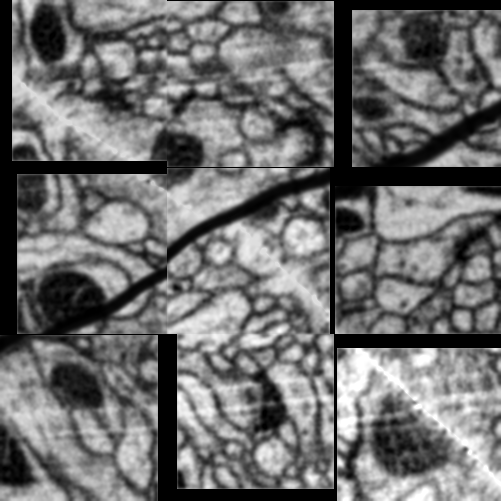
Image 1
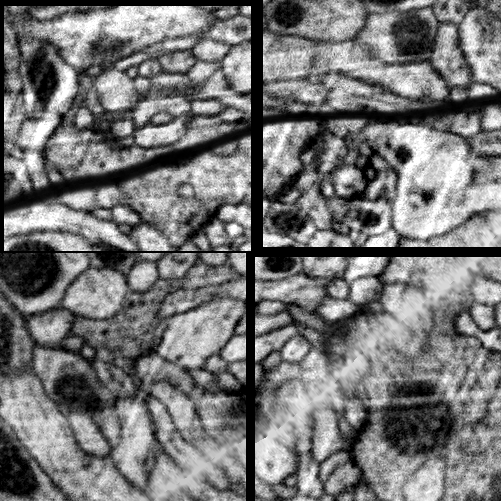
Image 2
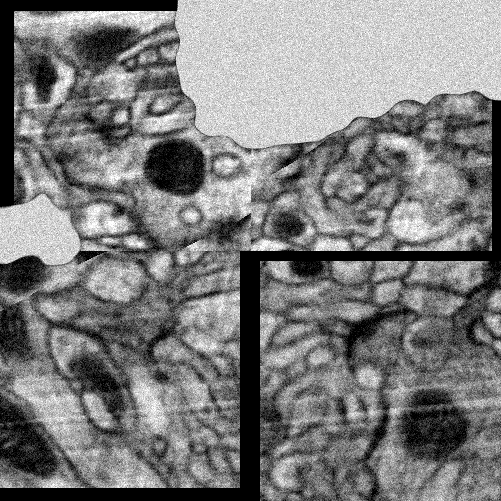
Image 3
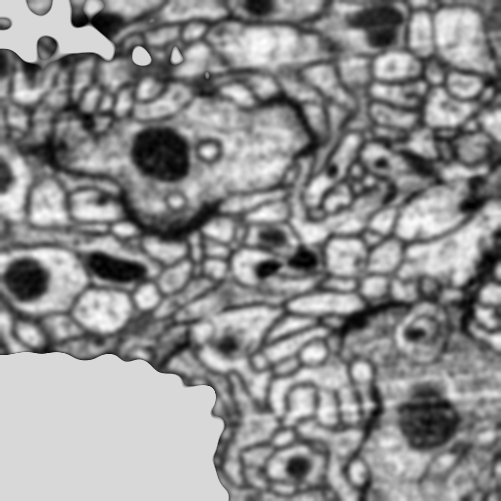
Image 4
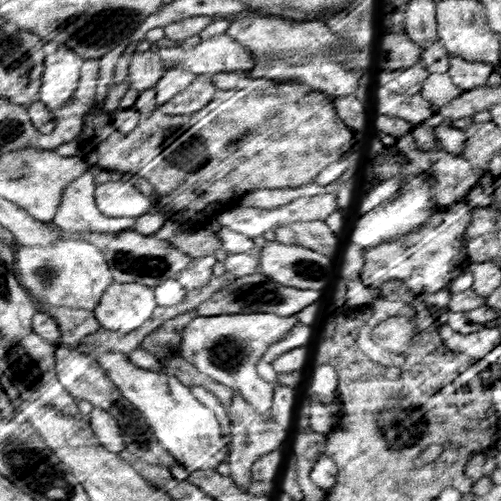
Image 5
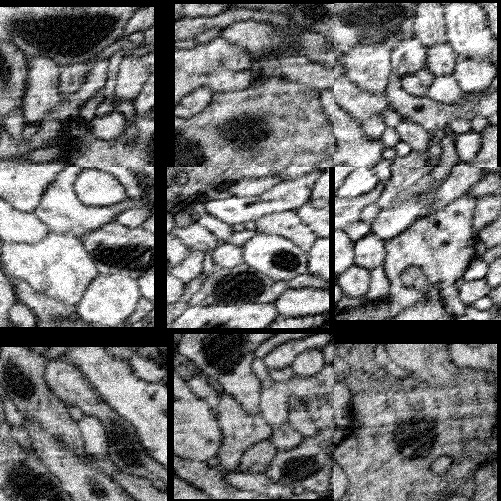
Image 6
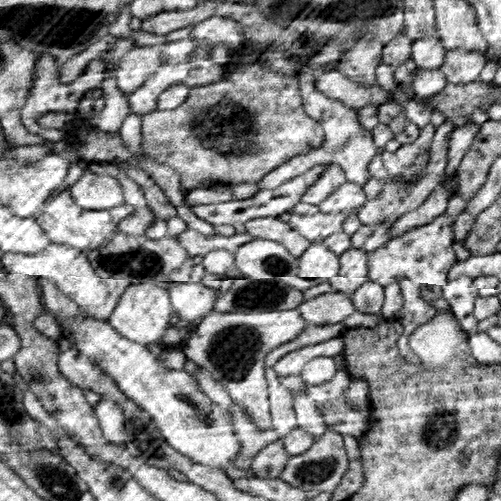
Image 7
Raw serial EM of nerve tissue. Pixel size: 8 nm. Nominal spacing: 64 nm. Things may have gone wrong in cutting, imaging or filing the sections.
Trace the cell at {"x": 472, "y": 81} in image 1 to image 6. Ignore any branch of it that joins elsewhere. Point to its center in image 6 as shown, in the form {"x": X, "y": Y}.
{"x": 430, "y": 27}

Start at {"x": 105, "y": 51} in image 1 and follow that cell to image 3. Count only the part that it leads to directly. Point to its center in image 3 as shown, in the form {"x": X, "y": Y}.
{"x": 121, "y": 85}

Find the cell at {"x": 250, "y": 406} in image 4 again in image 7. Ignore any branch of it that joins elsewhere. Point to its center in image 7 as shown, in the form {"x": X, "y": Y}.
{"x": 254, "y": 440}

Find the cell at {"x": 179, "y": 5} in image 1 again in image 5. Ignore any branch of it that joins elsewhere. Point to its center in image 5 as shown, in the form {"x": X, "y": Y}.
{"x": 95, "y": 17}

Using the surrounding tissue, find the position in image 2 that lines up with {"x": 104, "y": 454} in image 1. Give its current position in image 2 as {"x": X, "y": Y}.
{"x": 101, "y": 457}

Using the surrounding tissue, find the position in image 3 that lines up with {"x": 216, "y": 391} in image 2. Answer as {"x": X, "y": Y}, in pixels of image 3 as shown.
{"x": 230, "y": 374}

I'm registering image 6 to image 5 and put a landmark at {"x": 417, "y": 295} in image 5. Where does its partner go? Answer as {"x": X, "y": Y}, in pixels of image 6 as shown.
{"x": 433, "y": 284}

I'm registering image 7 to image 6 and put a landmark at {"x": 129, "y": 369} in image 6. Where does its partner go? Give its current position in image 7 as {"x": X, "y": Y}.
{"x": 145, "y": 359}

